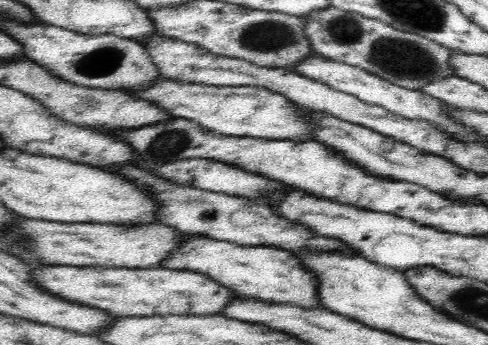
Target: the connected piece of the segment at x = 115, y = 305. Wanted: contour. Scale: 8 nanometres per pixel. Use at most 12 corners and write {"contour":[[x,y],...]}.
{"contour":[[40,268],[50,292],[128,316],[222,316],[190,270]]}

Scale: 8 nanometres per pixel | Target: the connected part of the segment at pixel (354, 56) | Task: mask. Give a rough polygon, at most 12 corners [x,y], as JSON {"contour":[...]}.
{"contour":[[332,6],[306,18],[315,54],[422,91],[456,76],[425,36]]}

